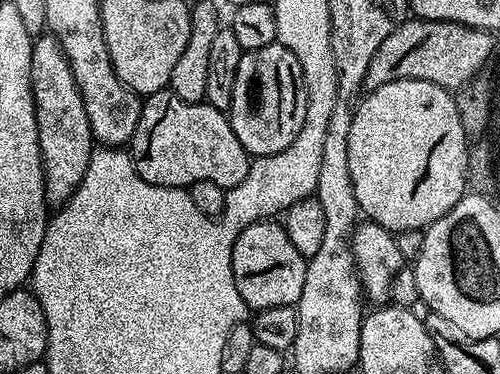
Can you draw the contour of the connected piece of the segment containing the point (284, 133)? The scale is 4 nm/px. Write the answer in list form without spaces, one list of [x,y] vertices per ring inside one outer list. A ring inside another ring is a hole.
[[[276,43],[269,47],[257,47],[257,51],[244,52],[241,63],[237,63],[237,75],[233,79],[233,99],[229,116],[233,131],[237,139],[241,139],[241,147],[245,147],[248,155],[252,158],[268,157],[285,151],[301,131],[306,106],[307,92],[303,86],[303,72],[293,51]]]

